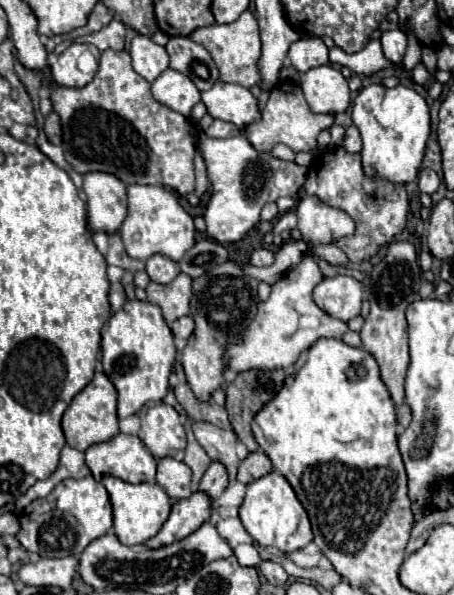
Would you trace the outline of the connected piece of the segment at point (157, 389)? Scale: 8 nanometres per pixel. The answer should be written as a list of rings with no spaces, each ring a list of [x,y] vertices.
[[[127,301],[121,311],[111,315],[107,325],[101,331],[101,363],[105,369],[105,375],[117,389],[117,415],[119,419],[125,419],[129,415],[137,415],[139,409],[147,401],[159,401],[165,397],[169,389],[169,373],[175,363],[175,345],[171,329],[167,327],[161,309],[149,301]]]

